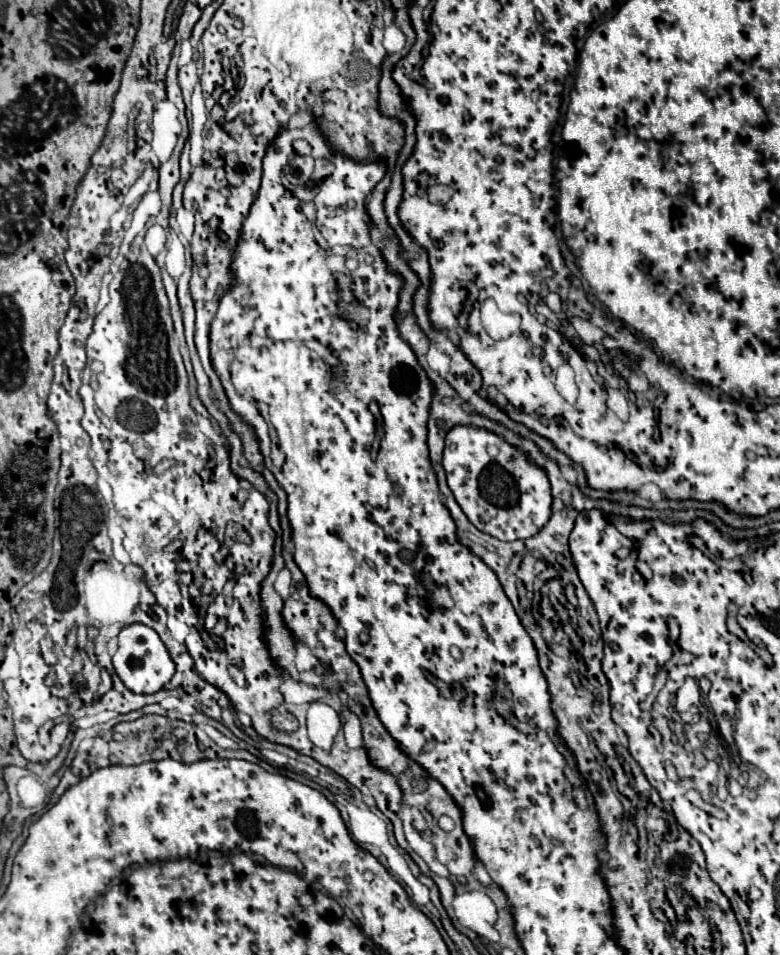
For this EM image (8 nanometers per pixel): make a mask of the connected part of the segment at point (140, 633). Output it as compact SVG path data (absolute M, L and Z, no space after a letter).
M129 624L119 632L119 648L113 654L113 666L123 684L137 694L153 694L161 690L175 674L175 664L159 634L145 624Z

